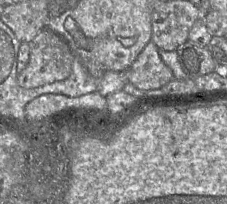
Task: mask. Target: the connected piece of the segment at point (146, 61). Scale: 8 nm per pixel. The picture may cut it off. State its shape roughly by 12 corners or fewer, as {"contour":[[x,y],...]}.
{"contour":[[150,40],[126,70],[140,90],[157,90],[174,79]]}

